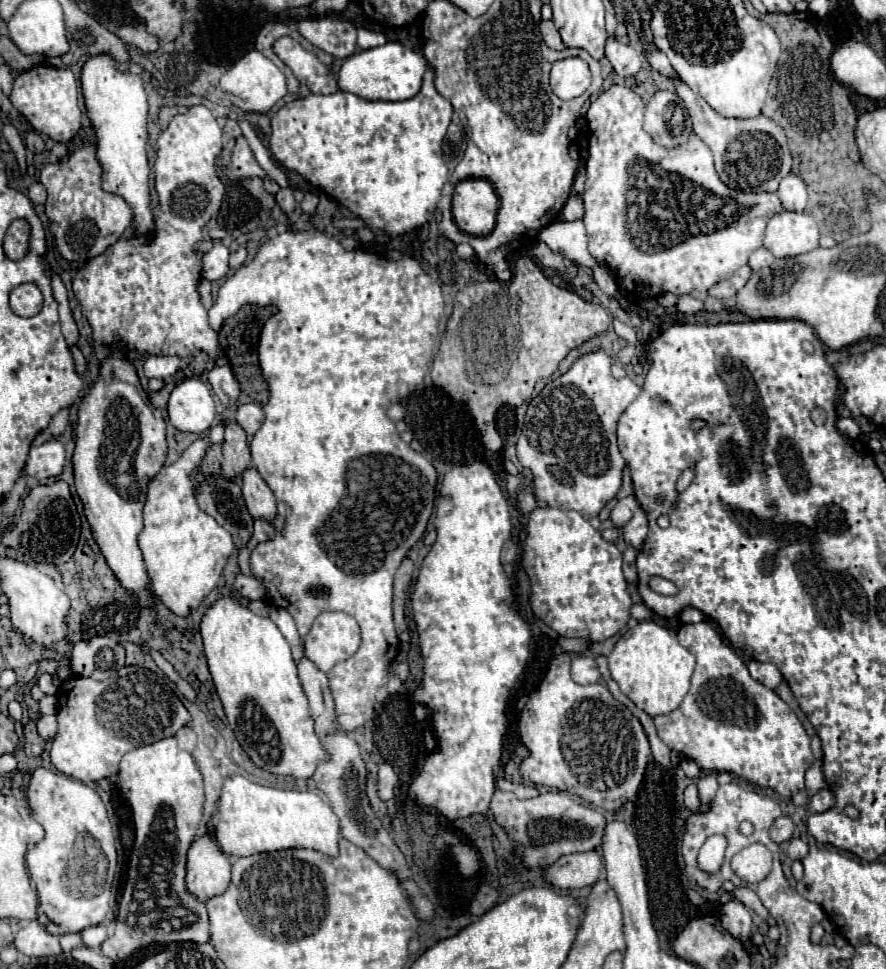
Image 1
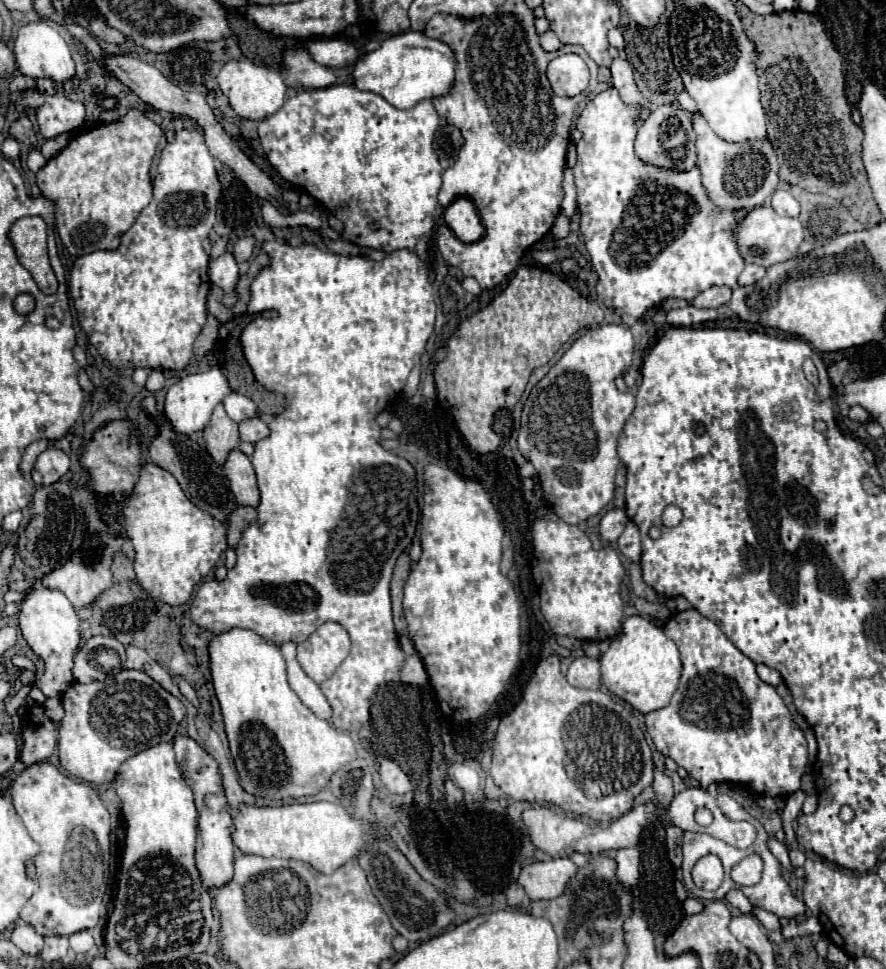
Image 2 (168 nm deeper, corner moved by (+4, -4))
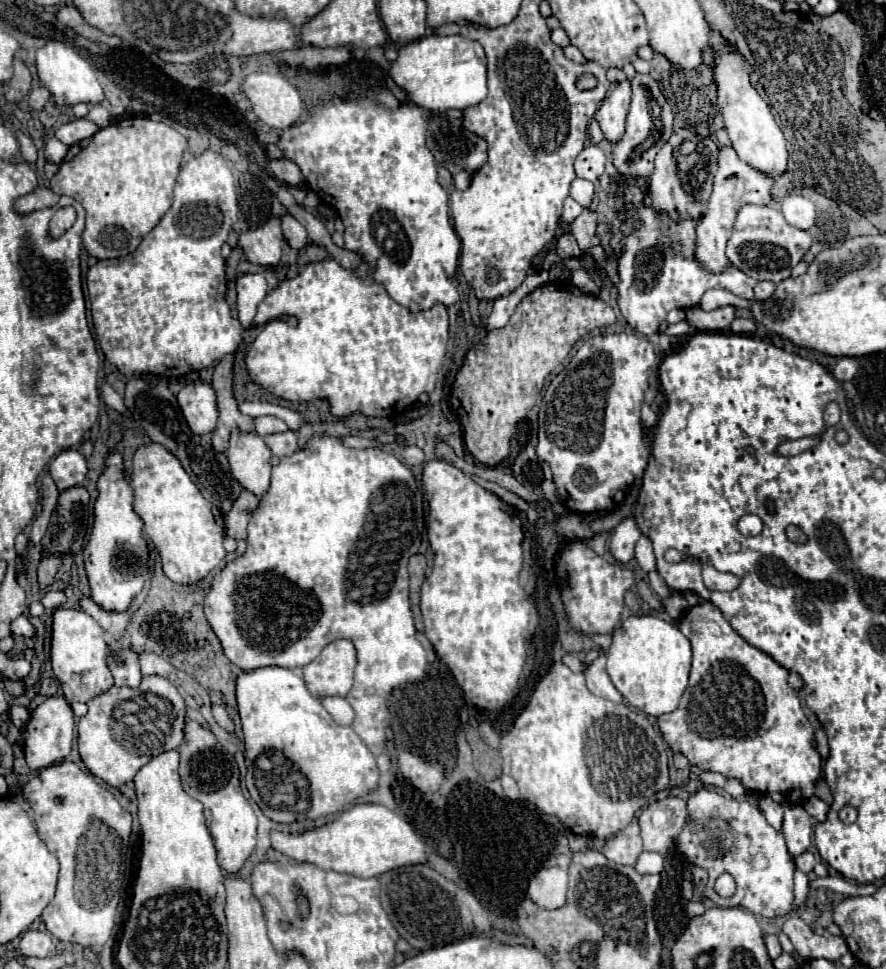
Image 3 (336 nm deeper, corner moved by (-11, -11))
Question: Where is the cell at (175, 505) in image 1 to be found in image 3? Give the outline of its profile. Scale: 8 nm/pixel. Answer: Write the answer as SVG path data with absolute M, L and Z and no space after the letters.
M145 443L145 445L141 445L133 455L131 487L133 487L133 493L135 493L135 503L133 503L135 513L145 523L145 535L159 549L163 571L171 581L183 583L183 585L193 585L199 579L203 579L207 573L211 573L215 567L221 565L221 561L225 559L223 513L201 495L197 485L185 473L181 461L169 449L165 449L161 443Z

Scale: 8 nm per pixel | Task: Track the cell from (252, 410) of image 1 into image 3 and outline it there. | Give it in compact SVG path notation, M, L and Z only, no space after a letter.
M293 431L267 435L265 437L265 443L273 451L273 455L277 455L277 457L287 457L287 455L293 455L293 453L297 453L301 449L299 439L297 439L297 435Z

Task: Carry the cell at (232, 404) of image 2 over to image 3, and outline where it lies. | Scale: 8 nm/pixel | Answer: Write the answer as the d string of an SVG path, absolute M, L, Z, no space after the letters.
M257 417L255 419L255 429L259 435L273 435L273 433L283 433L289 427L285 425L285 421L277 419L277 417Z

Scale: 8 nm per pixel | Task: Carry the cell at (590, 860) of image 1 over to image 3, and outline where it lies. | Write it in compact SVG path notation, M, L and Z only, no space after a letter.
M559 867L541 869L535 873L527 887L527 895L533 903L543 909L559 909L565 903L567 893L567 871Z

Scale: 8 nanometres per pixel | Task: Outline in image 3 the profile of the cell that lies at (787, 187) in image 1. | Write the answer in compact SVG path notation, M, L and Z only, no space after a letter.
M791 195L781 201L781 211L787 219L789 225L797 229L811 229L815 225L815 205L801 197L801 195Z

